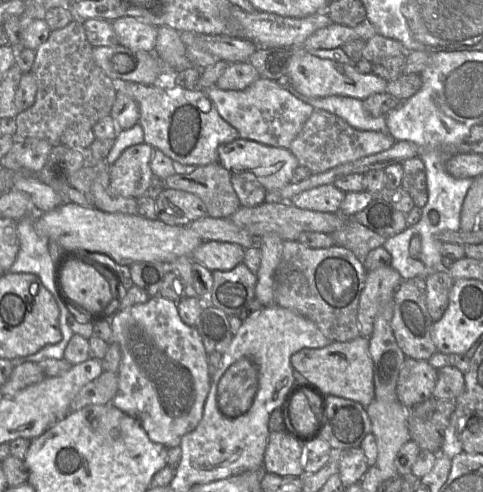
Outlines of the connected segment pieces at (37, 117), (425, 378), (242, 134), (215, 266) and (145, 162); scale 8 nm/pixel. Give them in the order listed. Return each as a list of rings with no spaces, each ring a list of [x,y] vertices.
[[[74,19],[64,28],[50,32],[48,39],[37,48],[31,69],[37,85],[35,102],[14,118],[17,138],[40,138],[54,147],[61,144],[61,136],[70,125],[81,123],[93,127],[100,119],[111,114],[117,92],[116,83],[95,63],[93,48],[87,39],[83,22],[79,19]]]
[[[406,358],[399,373],[398,401],[410,408],[433,396],[438,370],[428,360]]]
[[[259,78],[243,90],[224,90],[217,86],[206,89],[214,101],[220,116],[238,131],[239,138],[253,140],[278,148],[289,148],[291,142],[299,134],[303,125],[308,120],[314,108],[297,98],[288,89],[280,86],[275,80]]]
[[[204,241],[192,257],[211,271],[229,271],[243,262],[245,252],[246,249],[237,243]]]
[[[143,142],[126,148],[110,166],[110,186],[114,193],[138,199],[145,195],[154,175],[150,162],[154,148]]]

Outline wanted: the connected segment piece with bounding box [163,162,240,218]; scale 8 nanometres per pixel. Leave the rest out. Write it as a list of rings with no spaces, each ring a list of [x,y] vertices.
[[[219,162],[198,166],[190,174],[178,174],[166,178],[164,189],[178,189],[201,198],[207,215],[213,218],[229,218],[240,207],[240,202],[231,184],[232,174]]]

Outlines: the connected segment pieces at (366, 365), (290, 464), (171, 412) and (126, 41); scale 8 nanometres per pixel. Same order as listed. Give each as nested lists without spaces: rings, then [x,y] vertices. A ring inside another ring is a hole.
[[[358,336],[348,342],[332,342],[323,348],[303,348],[292,355],[291,364],[307,380],[333,396],[353,400],[364,407],[375,399],[374,366],[367,337]]]
[[[270,432],[263,467],[280,476],[305,476],[302,453],[305,444],[284,432]]]
[[[160,295],[150,297],[145,303],[123,309],[109,322],[113,343],[117,343],[121,350],[119,387],[112,404],[136,419],[151,441],[167,448],[180,446],[182,438],[195,430],[201,421],[212,382],[208,370],[208,355],[199,332],[182,321],[176,302]]]
[[[121,17],[111,21],[119,45],[148,52],[155,51],[157,27],[135,17]]]

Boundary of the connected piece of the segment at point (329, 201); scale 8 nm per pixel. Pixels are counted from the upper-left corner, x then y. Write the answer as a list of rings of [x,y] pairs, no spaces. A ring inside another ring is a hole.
[[[326,184],[306,190],[288,202],[301,209],[336,213],[345,196],[346,193],[333,184]]]

